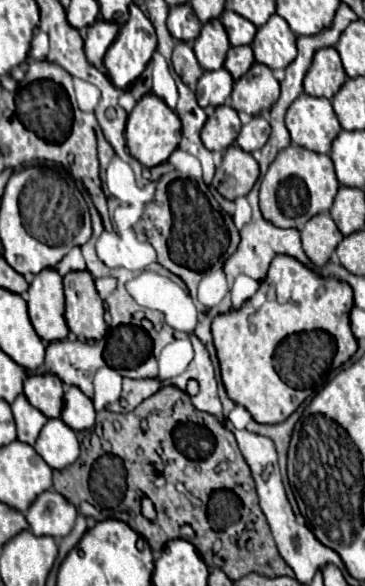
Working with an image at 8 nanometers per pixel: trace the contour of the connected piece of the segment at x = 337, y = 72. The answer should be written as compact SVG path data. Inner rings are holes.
M322 48L314 54L312 66L304 76L304 92L310 96L332 98L346 80L340 54L334 48Z

